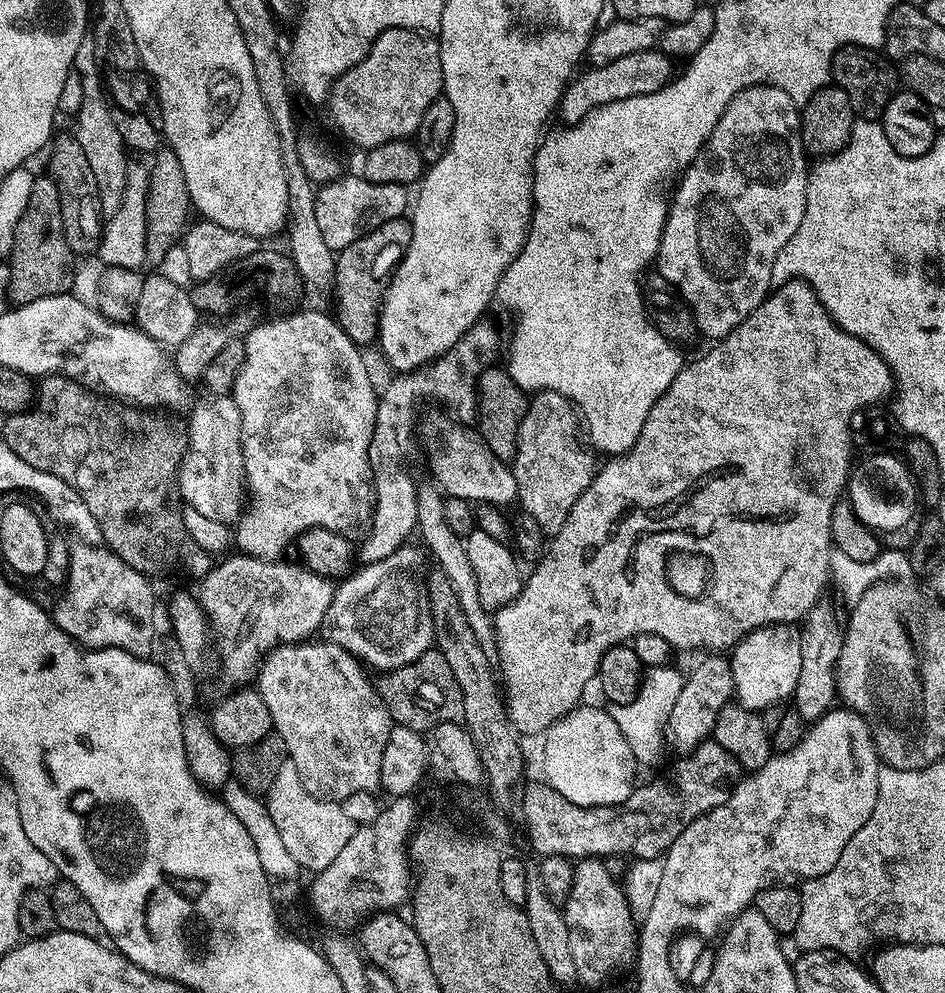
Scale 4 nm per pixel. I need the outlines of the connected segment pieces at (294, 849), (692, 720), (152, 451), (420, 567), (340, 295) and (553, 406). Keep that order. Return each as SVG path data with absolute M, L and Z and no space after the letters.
M286 762L274 778L274 786L266 793L269 816L278 826L283 845L301 869L309 868L309 873L317 874L330 866L334 858L350 841L354 831L353 822L343 813L341 805L331 799L319 800L302 786L302 778L292 763Z
M710 654L706 657L684 681L684 686L668 719L665 732L665 745L678 756L691 755L702 741L709 739L716 725L717 715L729 705L734 694L732 670L729 661L720 654Z
M45 376L35 385L34 403L5 419L8 421L4 424L2 442L10 446L22 462L30 462L30 466L46 470L46 474L54 474L54 478L62 478L66 486L73 488L82 502L86 502L90 514L94 514L107 551L122 558L126 566L149 578L155 578L159 572L185 572L195 578L204 577L213 566L214 556L198 546L198 542L190 538L190 530L186 530L186 505L180 494L179 478L180 464L186 451L185 437L172 436L168 428L156 432L155 422L148 417L151 415L99 398L104 399L68 381L65 376Z
M402 544L390 555L377 557L368 562L358 572L353 571L335 587L334 598L326 610L321 624L321 637L327 642L338 645L355 656L361 663L370 664L377 671L392 671L416 661L435 643L433 614L428 602L428 578L430 575L430 558L421 546Z
M407 219L391 220L378 230L370 230L358 242L350 242L350 246L339 249L336 256L336 312L334 319L338 327L357 346L365 346L377 339L380 326L380 301L384 299L384 291L392 278L400 259L406 254L412 237L412 226Z
M557 392L535 393L522 418L516 456L510 467L516 479L518 504L528 511L529 518L541 533L555 534L562 530L574 502L582 498L598 471L598 464L592 461L591 455L593 453L582 439L582 424L574 405Z

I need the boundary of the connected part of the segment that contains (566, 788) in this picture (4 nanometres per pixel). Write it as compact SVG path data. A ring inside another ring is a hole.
M577 706L543 733L544 776L547 785L580 807L621 804L637 787L634 750L618 730L611 711Z

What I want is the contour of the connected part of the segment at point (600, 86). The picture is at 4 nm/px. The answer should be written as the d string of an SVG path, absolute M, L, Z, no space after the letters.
M653 50L618 58L614 62L610 62L610 66L589 67L588 72L582 73L583 71L581 71L579 75L569 80L560 96L558 116L565 120L563 122L565 125L571 126L582 122L582 118L586 118L591 112L610 102L622 102L626 98L654 94L654 90L658 90L672 79L674 75L672 64L673 61L663 52Z

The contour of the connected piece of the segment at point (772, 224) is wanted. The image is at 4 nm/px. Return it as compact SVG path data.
M767 86L745 88L728 103L722 118L718 118L718 126L714 126L708 139L710 146L704 146L706 154L702 154L702 160L697 160L698 200L708 200L706 208L702 208L706 234L712 234L708 228L714 228L714 224L718 232L718 240L708 242L712 256L716 256L716 280L714 290L710 290L714 294L700 294L691 308L699 335L709 336L709 341L715 342L730 334L734 326L741 324L770 295L774 258L778 258L778 250L794 238L794 230L802 226L810 160L800 137L800 114L801 109L786 90Z

